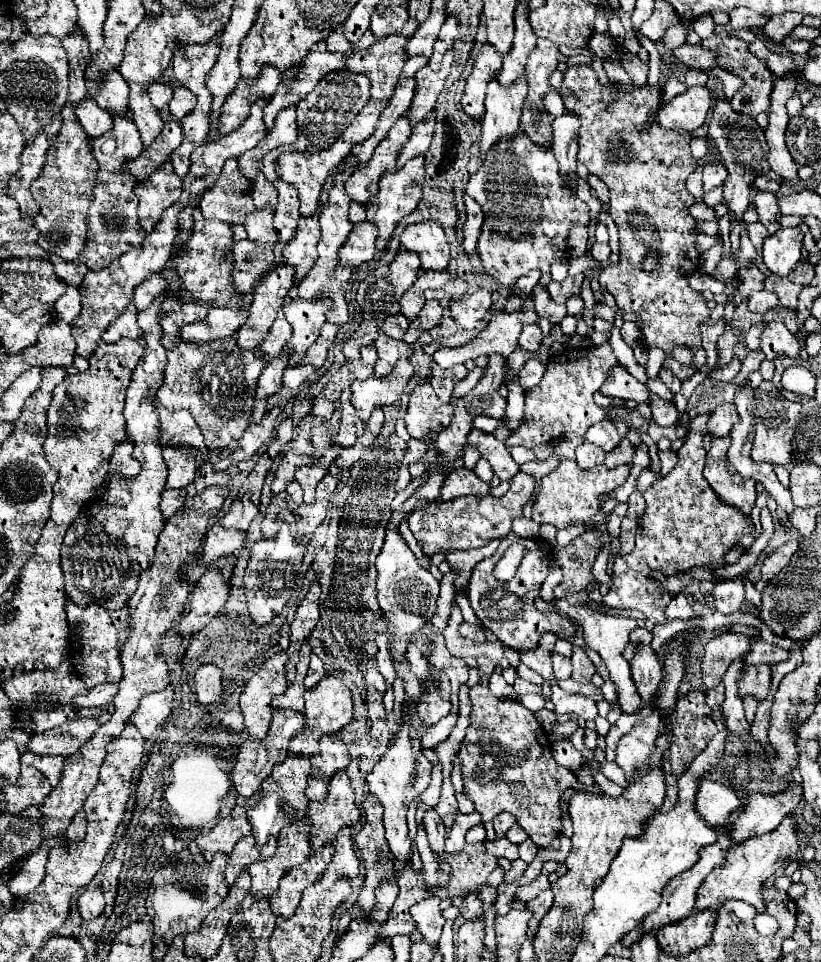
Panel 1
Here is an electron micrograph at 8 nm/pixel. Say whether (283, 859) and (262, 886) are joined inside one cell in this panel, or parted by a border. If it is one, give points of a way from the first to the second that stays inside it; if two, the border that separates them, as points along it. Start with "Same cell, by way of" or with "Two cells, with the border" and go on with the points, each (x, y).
Same cell, by way of (276, 873)

